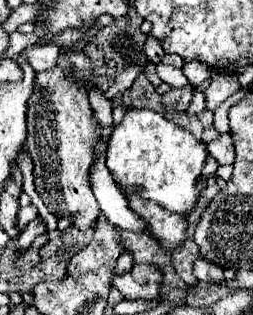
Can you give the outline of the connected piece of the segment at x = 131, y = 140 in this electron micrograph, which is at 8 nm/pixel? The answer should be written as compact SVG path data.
M130 108L114 128L108 148L106 166L116 182L128 188L142 188L142 198L154 200L170 212L186 214L198 200L196 182L206 164L206 148L188 130L166 120L154 110Z

